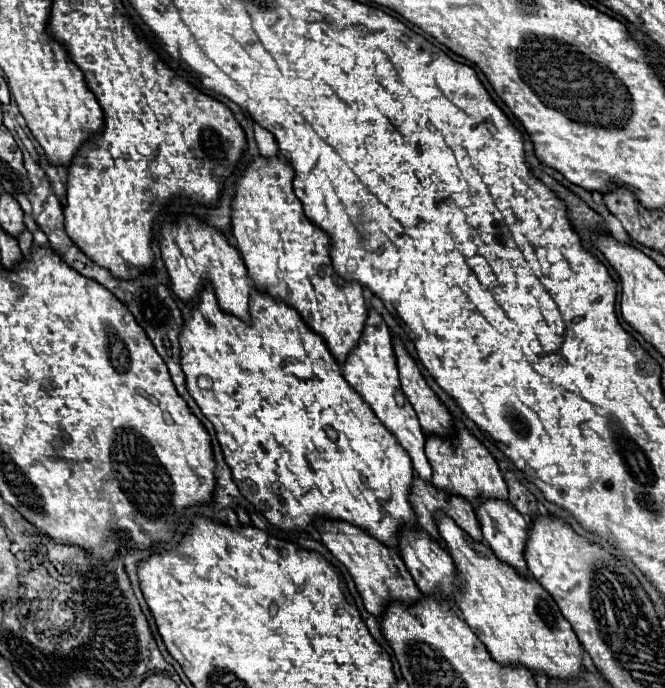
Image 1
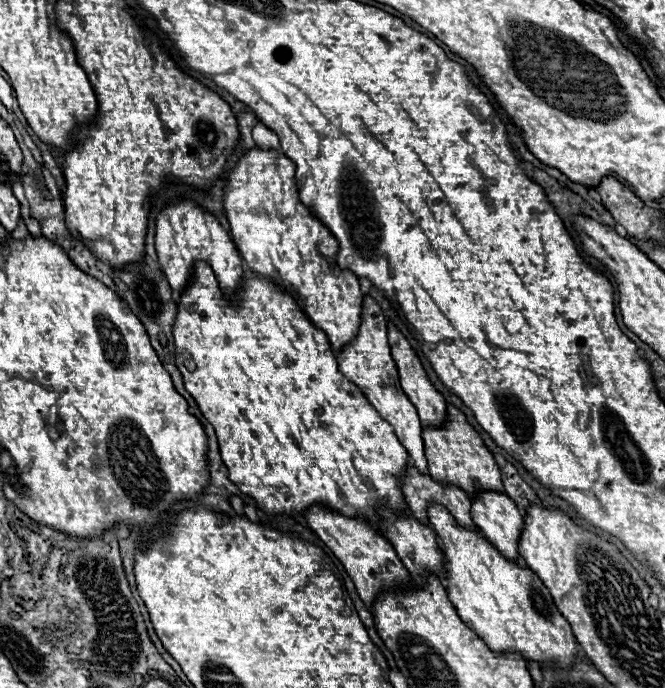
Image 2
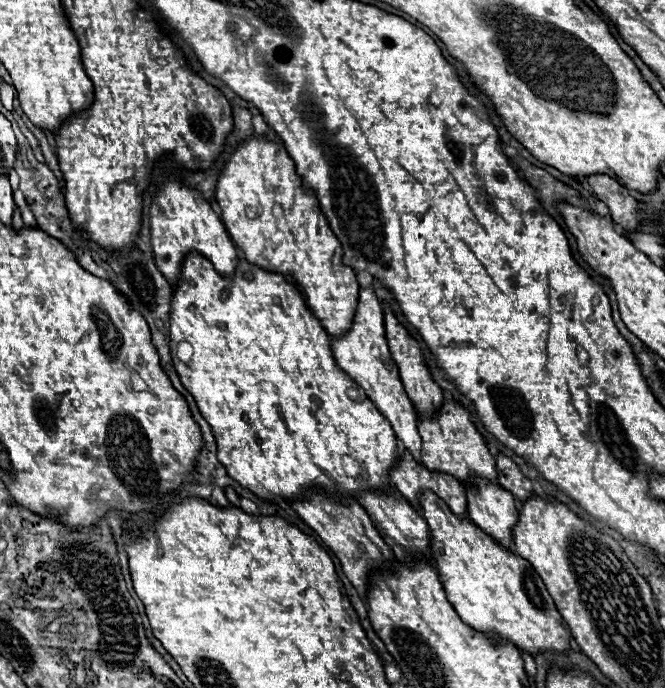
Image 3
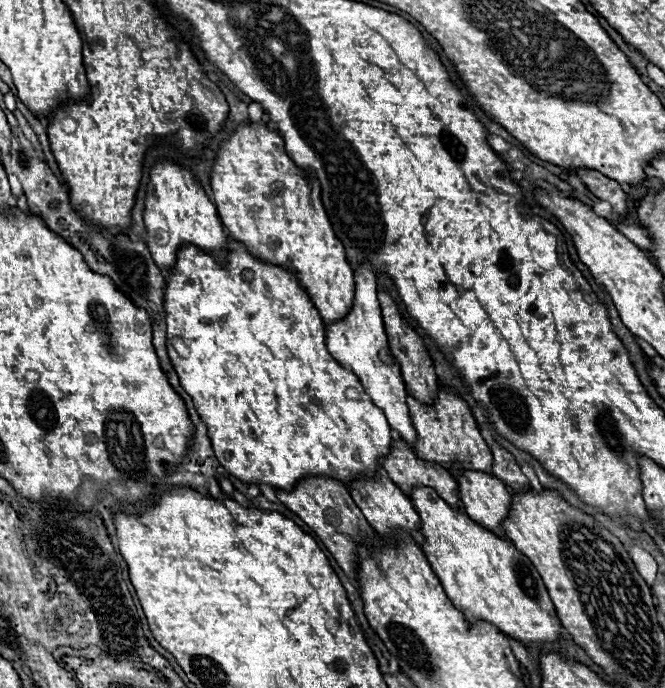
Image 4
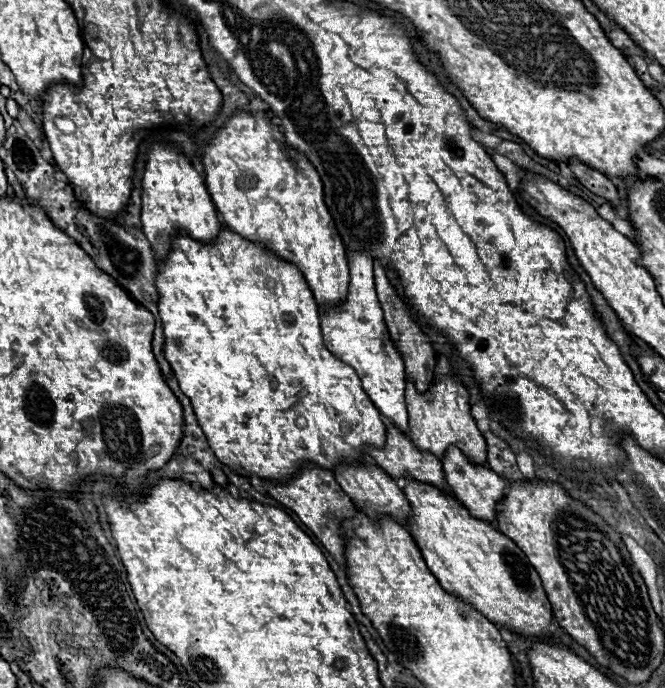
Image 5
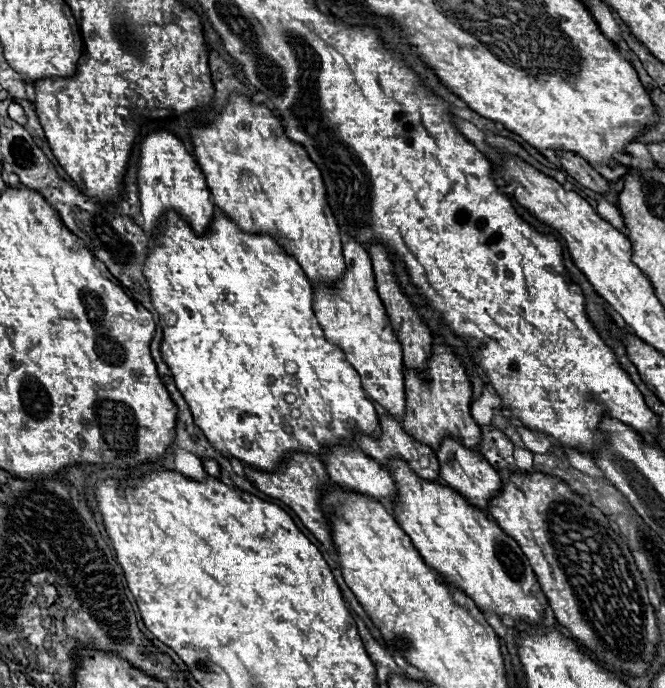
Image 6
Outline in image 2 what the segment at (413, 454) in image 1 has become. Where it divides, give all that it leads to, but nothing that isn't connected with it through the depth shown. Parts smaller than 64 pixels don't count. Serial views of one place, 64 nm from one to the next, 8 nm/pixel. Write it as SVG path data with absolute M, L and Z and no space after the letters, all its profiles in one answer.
M364 294L364 302L362 302L362 318L360 318L360 328L356 338L352 338L342 350L340 354L336 354L338 360L338 368L340 372L354 382L364 396L368 398L368 402L378 410L378 414L394 426L394 432L398 436L398 440L402 442L402 446L408 450L414 466L420 472L428 472L426 468L426 458L424 458L424 444L422 444L422 424L418 420L416 408L412 406L412 402L408 400L408 396L404 394L404 390L400 388L398 382L398 370L396 364L390 356L390 346L388 346L388 336L386 336L386 318L380 310L380 306L376 304L376 300L368 294Z

